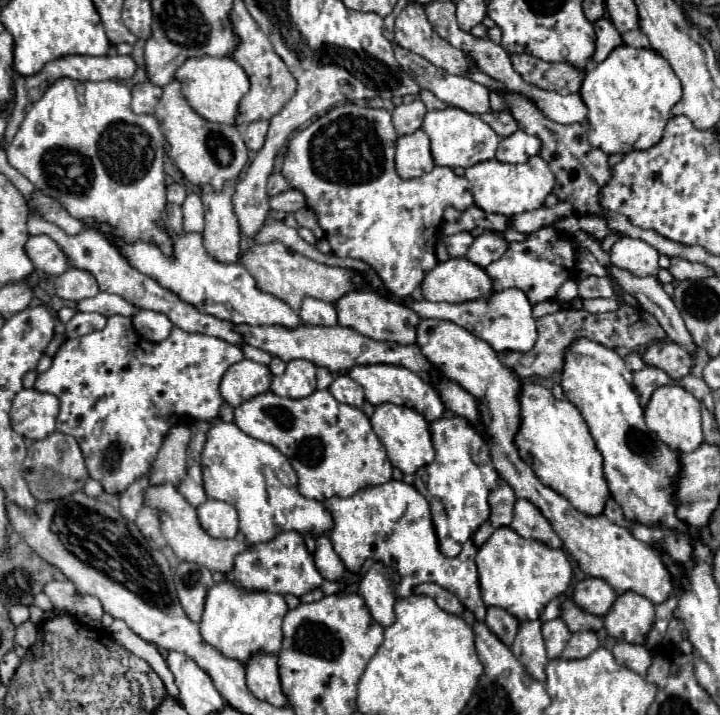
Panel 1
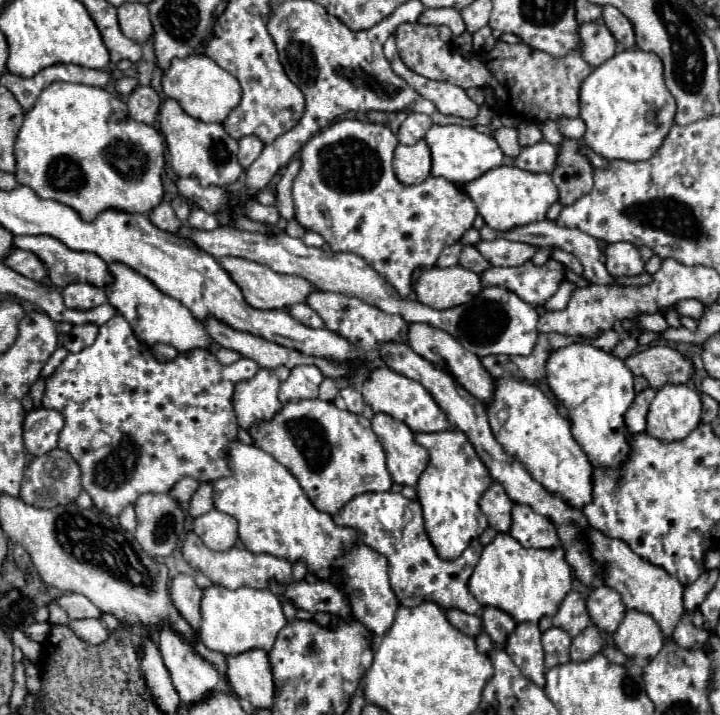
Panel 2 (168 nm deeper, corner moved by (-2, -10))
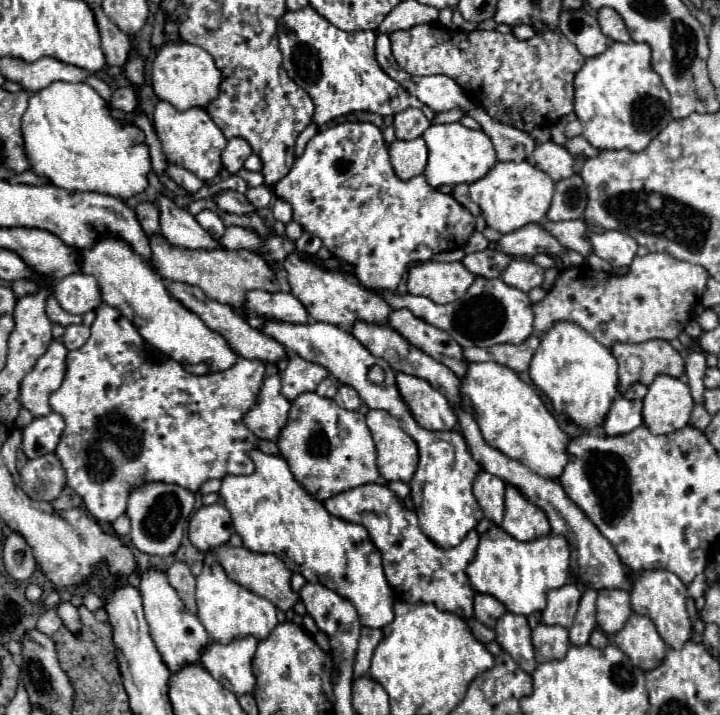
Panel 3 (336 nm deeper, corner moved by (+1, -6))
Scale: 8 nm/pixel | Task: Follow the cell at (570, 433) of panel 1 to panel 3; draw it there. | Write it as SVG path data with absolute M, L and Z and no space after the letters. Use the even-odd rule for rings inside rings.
M468 362L466 374L460 380L460 402L462 408L474 416L486 444L522 462L538 476L556 480L572 460L572 456L566 454L568 436L546 410L536 390L522 382L514 370L496 362Z

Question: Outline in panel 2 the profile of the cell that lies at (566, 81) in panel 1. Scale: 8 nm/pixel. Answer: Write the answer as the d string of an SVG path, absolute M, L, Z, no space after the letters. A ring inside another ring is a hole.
M417 22L401 24L395 30L397 50L401 60L417 74L431 80L445 80L461 88L487 86L497 96L497 106L503 114L525 122L537 120L559 120L561 116L579 116L579 88L591 66L583 62L579 52L571 52L565 58L553 58L541 50L533 50L525 44L501 42L501 58L497 58L497 46L487 52L487 60L471 56L465 60L449 44L439 38L437 26L423 26Z

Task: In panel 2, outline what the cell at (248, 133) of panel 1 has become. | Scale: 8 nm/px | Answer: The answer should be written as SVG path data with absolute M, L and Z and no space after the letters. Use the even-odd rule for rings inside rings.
M245 136L239 140L239 164L243 168L249 168L261 154L263 142L257 136Z

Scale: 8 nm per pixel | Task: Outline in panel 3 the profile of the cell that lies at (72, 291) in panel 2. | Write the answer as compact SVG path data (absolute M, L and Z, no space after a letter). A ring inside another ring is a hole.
M80 272L58 280L54 286L54 298L70 314L84 314L102 304L96 278Z

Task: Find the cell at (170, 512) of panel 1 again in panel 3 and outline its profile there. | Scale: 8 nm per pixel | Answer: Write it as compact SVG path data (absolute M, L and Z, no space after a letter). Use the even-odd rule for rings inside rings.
M220 546L214 550L214 556L220 560L220 564L224 566L226 574L238 582L240 586L248 588L250 592L262 596L262 598L268 598L278 610L282 612L288 612L296 606L296 602L300 600L298 592L292 590L292 584L290 584L290 578L292 578L292 572L284 566L284 562L274 556L274 554L256 554L256 552L250 552L248 548L232 548L232 546Z

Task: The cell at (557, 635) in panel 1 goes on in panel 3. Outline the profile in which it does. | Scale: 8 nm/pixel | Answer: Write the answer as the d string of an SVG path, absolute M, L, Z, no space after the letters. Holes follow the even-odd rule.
M538 624L532 630L532 644L536 662L548 662L548 660L560 660L566 656L570 642L568 642L568 630L564 626L546 626Z

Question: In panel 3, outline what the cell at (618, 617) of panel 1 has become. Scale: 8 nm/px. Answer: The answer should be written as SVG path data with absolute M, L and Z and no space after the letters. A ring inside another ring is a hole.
M640 614L628 618L624 628L614 636L614 642L630 656L630 662L644 672L660 666L666 654L666 644L656 632L654 622Z

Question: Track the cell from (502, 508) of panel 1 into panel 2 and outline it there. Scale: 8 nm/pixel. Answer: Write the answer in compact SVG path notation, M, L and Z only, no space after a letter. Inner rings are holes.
M499 482L491 484L491 488L483 494L479 504L481 504L481 512L487 516L491 528L495 528L497 532L509 532L513 500L507 496L505 488Z

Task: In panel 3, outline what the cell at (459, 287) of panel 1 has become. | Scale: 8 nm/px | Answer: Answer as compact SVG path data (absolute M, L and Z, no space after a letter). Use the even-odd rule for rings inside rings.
M424 262L408 270L408 292L426 296L436 304L448 304L464 296L474 282L474 274L462 262Z

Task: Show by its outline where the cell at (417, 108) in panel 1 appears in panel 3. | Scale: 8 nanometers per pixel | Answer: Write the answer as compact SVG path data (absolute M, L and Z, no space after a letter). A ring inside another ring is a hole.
M406 108L404 112L394 116L394 130L398 140L414 140L424 134L430 126L430 120L424 116L420 108Z

